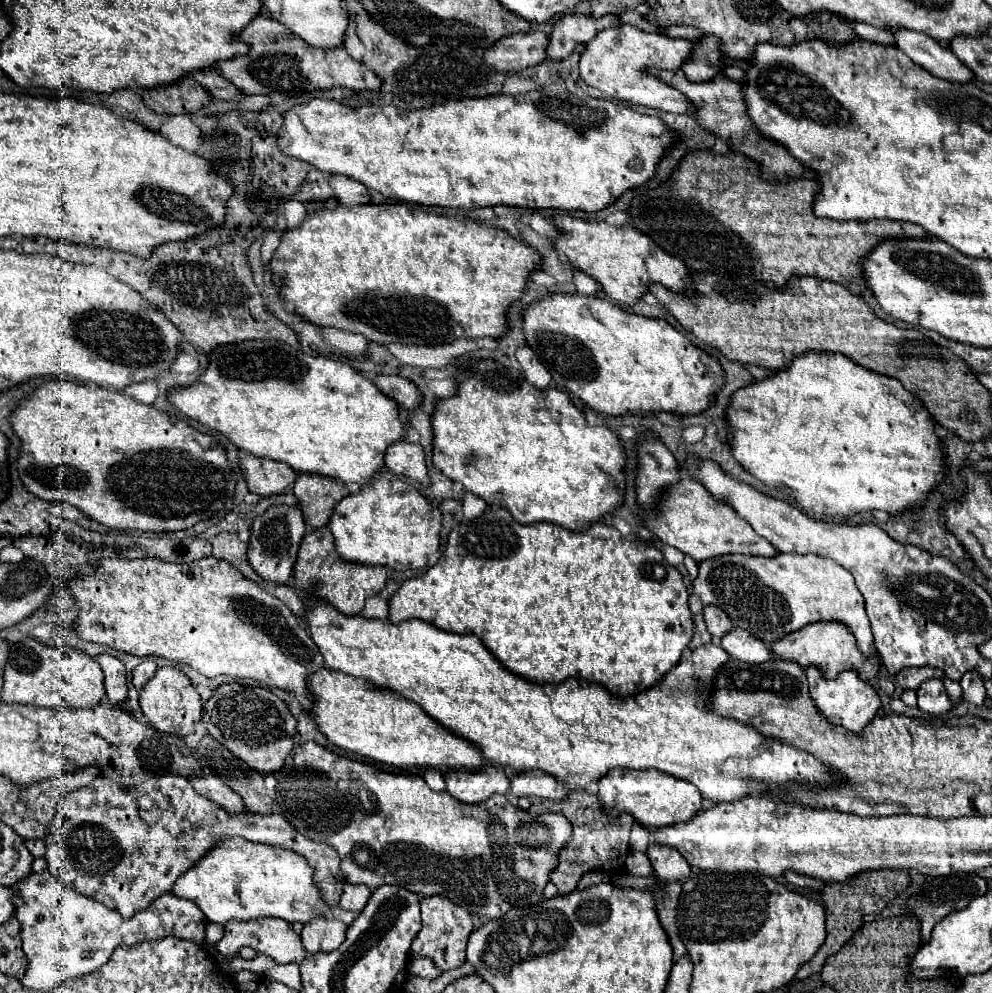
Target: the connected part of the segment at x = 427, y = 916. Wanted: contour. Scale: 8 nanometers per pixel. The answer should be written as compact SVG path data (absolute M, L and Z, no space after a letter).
M421 898L421 920L423 928L411 942L409 954L413 958L431 958L439 970L459 968L465 962L465 948L469 934L473 930L473 922L469 912L463 906L449 902L447 898Z

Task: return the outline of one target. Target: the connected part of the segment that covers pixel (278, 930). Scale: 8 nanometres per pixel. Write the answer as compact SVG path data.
M259 918L259 920L247 920L247 922L231 920L231 922L227 922L225 924L225 936L217 944L219 954L223 958L235 958L243 946L251 946L257 952L271 956L277 964L291 964L291 962L301 964L303 958L305 958L299 934L293 932L293 928L287 920L279 920L279 918Z

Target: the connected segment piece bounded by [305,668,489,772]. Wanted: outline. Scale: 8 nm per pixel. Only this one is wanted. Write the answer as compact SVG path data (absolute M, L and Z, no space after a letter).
M319 668L305 682L313 700L309 710L313 722L331 744L343 750L397 768L423 766L445 772L447 768L483 768L483 764L489 764L471 742L445 730L413 700L397 692L329 668Z

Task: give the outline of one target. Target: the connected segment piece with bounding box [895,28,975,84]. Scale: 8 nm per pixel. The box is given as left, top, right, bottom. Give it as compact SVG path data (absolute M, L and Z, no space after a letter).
M899 28L899 32L895 32L895 40L901 52L911 56L911 60L915 60L921 68L927 68L933 76L959 84L973 82L973 72L937 40L931 40L921 32L911 32L905 28Z

